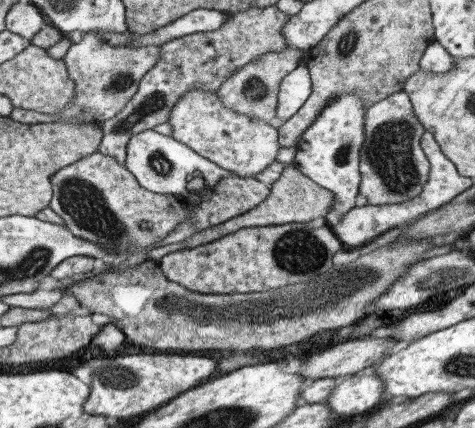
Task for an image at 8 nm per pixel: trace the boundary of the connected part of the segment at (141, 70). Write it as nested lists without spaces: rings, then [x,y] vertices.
[[[91,31],[83,33],[78,43],[71,42],[67,53],[63,56],[62,61],[66,64],[66,69],[70,79],[74,82],[75,97],[67,103],[64,111],[57,111],[52,115],[60,117],[76,117],[84,121],[93,121],[101,123],[114,117],[126,102],[136,93],[140,78],[156,63],[156,58],[160,54],[160,46],[138,47],[138,49],[128,49],[128,47],[112,47],[102,39],[102,32]]]

